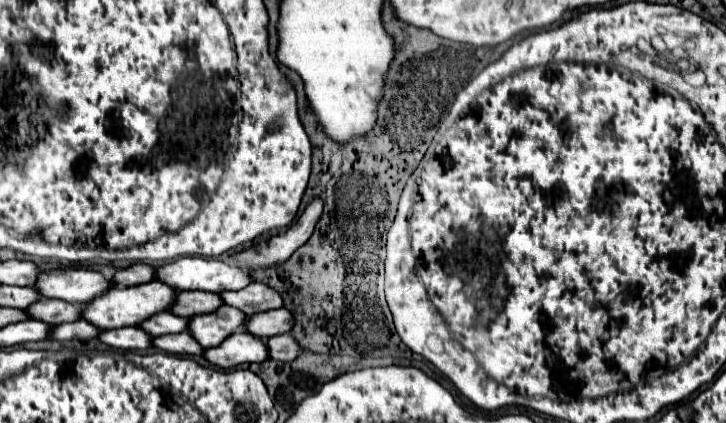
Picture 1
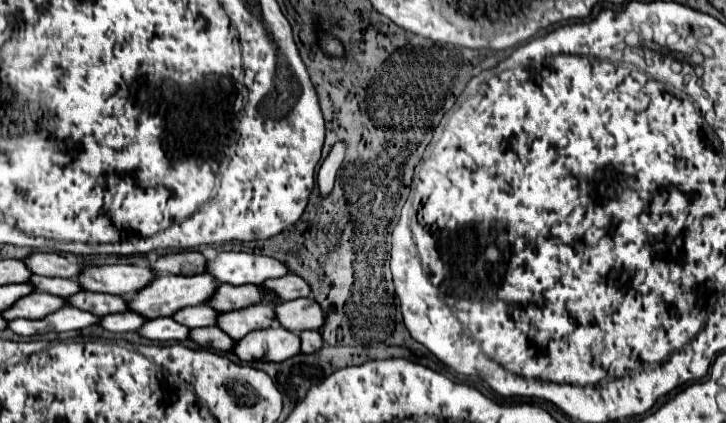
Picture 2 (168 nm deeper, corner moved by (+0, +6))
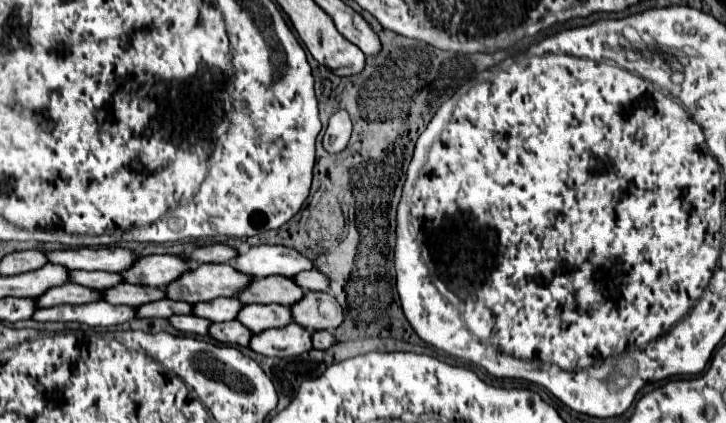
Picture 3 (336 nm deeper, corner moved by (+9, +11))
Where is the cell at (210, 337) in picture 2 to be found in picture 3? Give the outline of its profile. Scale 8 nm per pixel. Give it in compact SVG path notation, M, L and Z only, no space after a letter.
M232 320L232 322L214 322L214 324L210 324L208 334L216 342L232 344L232 346L248 346L248 340L252 336L248 332L248 328L242 328L242 324L238 324L236 320Z

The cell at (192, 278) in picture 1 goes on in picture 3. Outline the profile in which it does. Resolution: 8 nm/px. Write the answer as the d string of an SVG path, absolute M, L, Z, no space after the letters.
M252 246L240 252L230 262L238 272L254 278L266 276L294 276L302 270L310 270L312 262L286 246Z

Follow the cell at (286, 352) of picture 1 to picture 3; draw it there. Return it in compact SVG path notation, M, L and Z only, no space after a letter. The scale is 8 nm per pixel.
M318 330L312 334L312 346L318 350L326 350L328 346L334 344L334 336L328 330Z

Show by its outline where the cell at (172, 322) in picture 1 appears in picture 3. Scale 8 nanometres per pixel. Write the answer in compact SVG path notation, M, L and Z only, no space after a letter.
M214 298L210 302L198 302L192 306L192 314L206 318L210 322L228 322L234 320L238 314L238 308L242 308L240 300L232 298Z

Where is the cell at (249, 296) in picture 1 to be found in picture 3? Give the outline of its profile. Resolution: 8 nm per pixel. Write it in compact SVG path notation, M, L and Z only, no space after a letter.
M304 270L296 276L292 276L292 280L304 290L326 290L328 288L328 278L324 274L318 274L316 270Z

